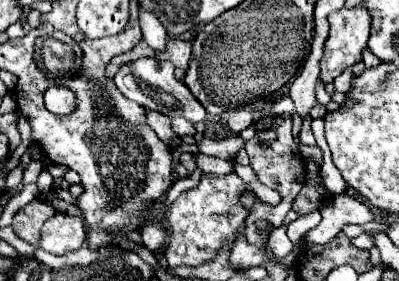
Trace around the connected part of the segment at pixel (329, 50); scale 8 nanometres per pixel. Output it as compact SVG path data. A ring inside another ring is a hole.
M342 7L330 15L330 35L320 61L320 77L324 83L334 81L344 67L362 59L362 49L370 35L370 15L364 7Z

